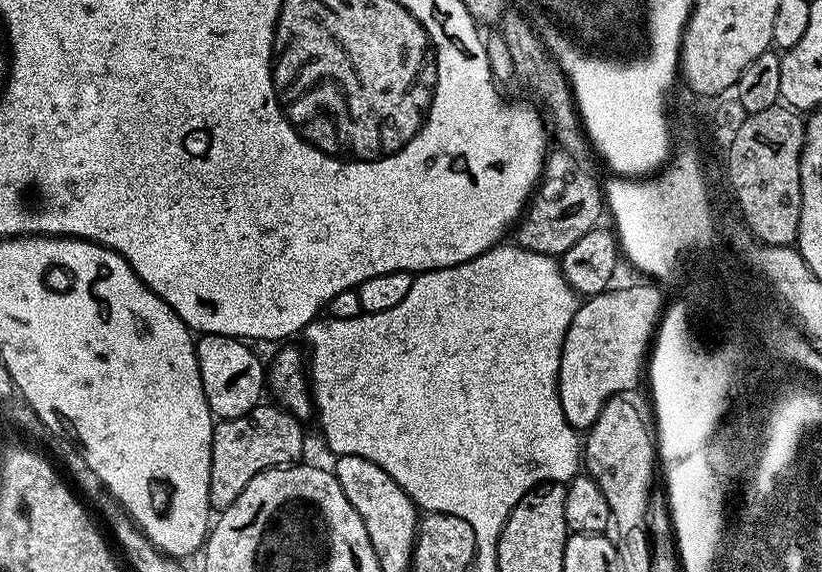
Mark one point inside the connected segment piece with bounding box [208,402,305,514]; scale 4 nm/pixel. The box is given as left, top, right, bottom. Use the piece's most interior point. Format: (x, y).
(267, 437)

